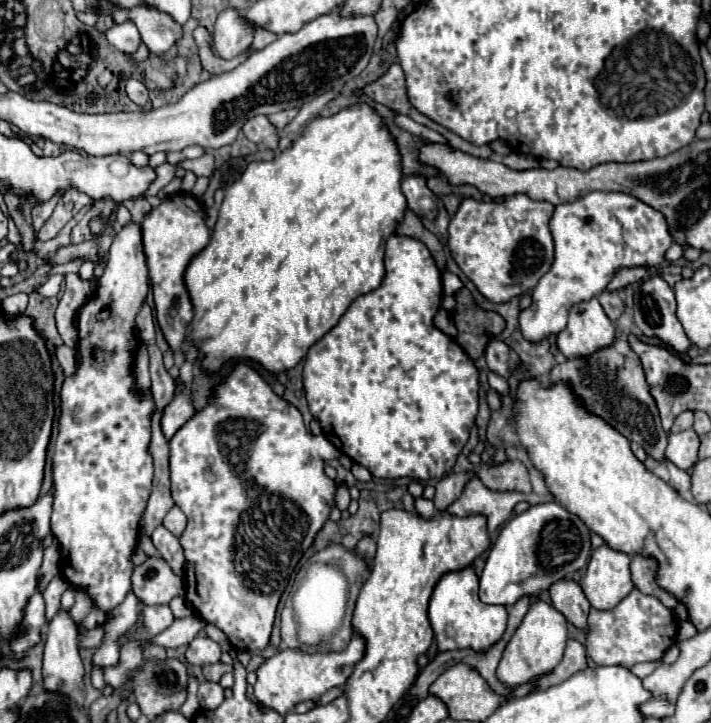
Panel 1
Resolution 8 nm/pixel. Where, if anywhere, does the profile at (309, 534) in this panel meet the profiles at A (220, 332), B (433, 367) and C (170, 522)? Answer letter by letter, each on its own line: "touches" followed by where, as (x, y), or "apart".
A: touches (243, 361)
B: touches (332, 443)
C: touches (186, 518)

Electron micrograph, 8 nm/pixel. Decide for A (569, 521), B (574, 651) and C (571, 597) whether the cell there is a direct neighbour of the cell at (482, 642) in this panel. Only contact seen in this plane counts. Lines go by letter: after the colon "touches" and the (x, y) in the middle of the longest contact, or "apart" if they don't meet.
A: touches (485, 602)
B: apart
C: apart

